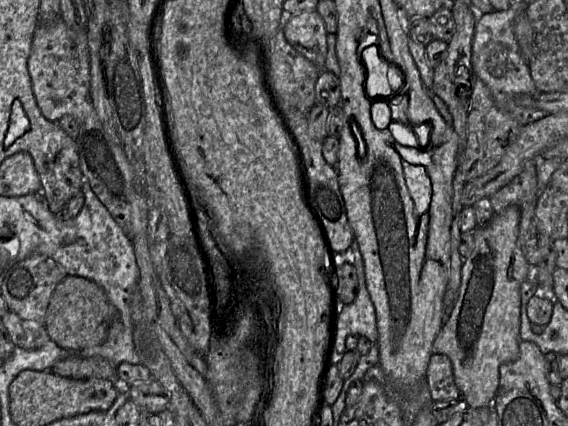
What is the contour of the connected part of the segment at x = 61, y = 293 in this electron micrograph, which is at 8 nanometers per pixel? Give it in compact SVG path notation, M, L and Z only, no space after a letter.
M67 275L55 288L46 312L45 328L58 346L79 351L102 344L111 325L119 319L118 310L95 282Z

